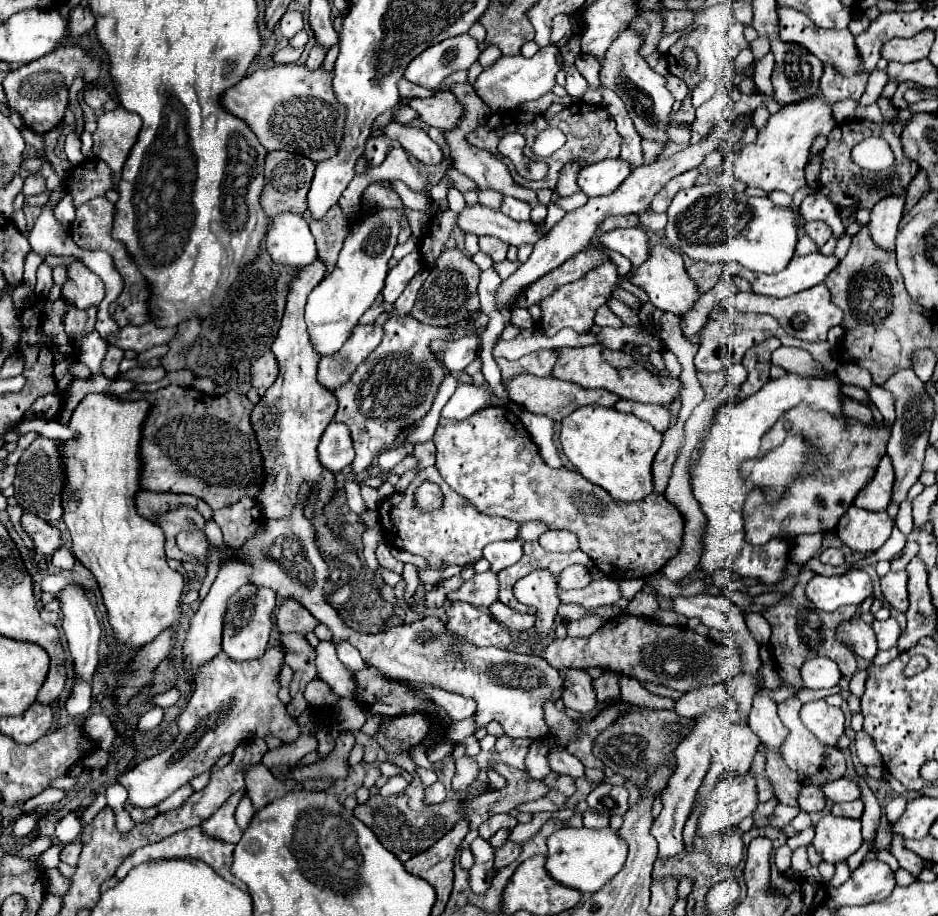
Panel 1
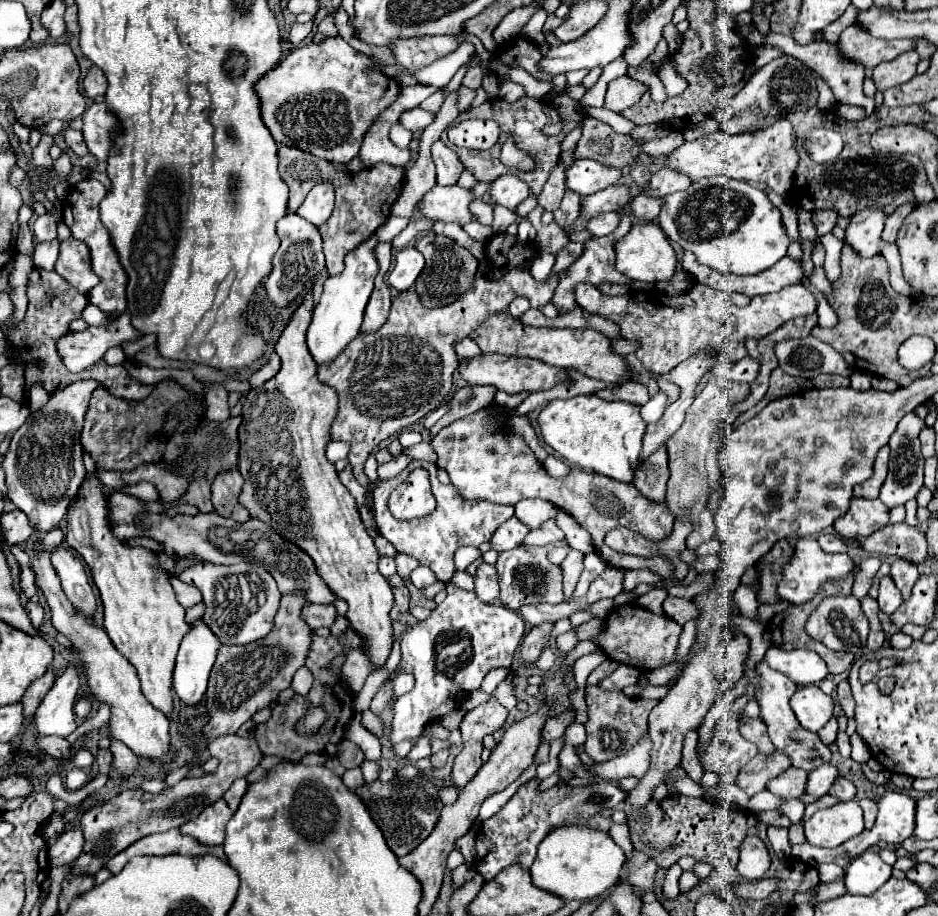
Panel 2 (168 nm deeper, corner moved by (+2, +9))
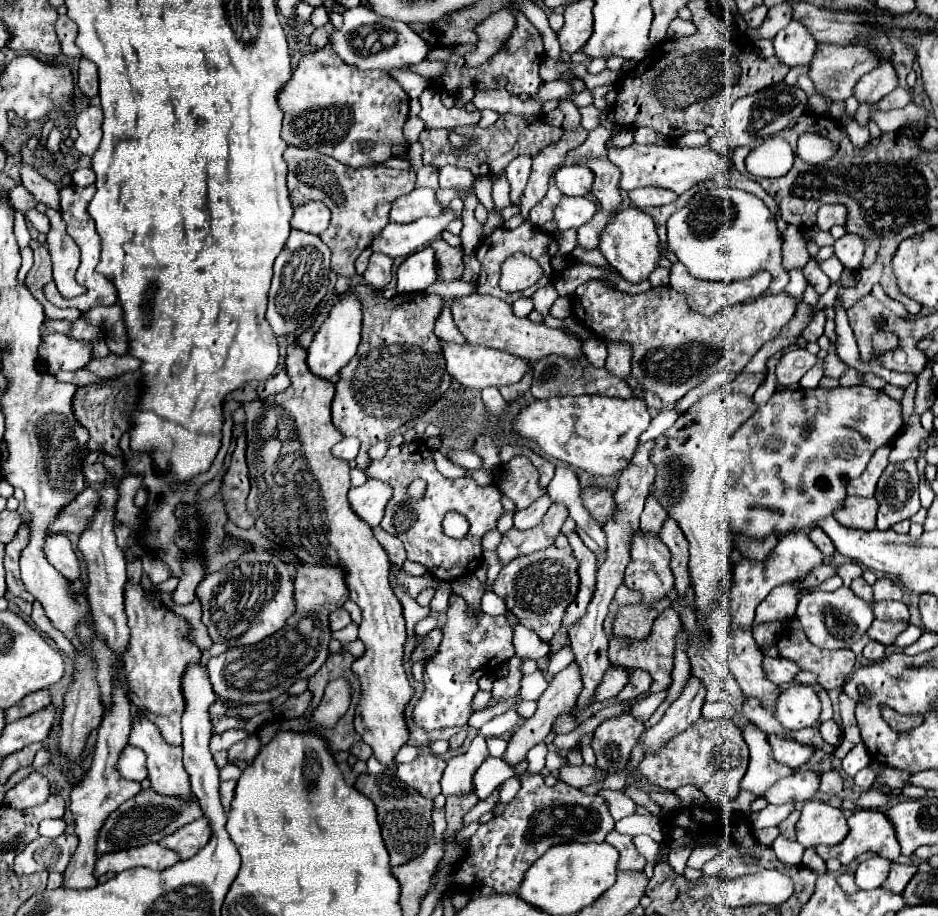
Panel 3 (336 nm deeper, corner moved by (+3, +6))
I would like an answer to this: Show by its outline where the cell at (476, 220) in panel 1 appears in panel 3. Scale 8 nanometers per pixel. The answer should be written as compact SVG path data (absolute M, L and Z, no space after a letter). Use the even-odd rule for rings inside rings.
M414 189L408 195L398 197L390 209L390 221L394 223L412 223L426 215L442 213L442 205L436 201L434 189Z

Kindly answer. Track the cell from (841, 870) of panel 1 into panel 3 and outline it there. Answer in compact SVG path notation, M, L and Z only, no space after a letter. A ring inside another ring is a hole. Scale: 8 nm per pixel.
M856 811L852 817L848 817L848 827L850 827L850 833L842 843L834 847L828 847L828 845L816 847L818 855L824 861L834 857L842 865L850 865L856 859L856 855L866 851L872 851L888 861L896 861L900 857L900 845L884 813Z

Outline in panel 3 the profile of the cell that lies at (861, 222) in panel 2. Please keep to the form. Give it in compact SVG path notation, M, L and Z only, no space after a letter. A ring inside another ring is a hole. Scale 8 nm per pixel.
M846 233L842 239L834 241L834 255L840 259L840 263L846 269L858 269L860 261L864 257L864 241L860 241L860 237Z

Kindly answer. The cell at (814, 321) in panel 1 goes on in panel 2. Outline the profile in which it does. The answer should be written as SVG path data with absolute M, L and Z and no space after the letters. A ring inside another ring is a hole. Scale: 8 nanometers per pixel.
M581 284L577 286L577 304L591 314L613 320L621 328L621 336L625 340L639 344L635 356L655 374L669 372L679 362L689 358L689 354L695 354L705 346L717 350L717 362L737 362L747 356L747 338L763 338L793 318L811 316L817 312L815 294L803 284L787 286L775 294L753 296L743 308L731 302L721 304L721 294L703 284L695 284L687 294L679 296L667 296L657 290L605 296L595 286Z

